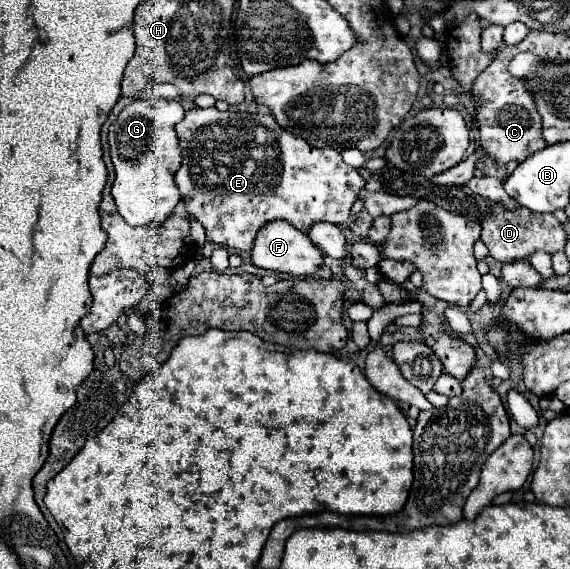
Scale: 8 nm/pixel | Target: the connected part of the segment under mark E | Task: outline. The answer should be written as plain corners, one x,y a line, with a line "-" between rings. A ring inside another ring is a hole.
190,108
184,116
182,122
176,124
176,134
179,138
180,148
182,148
182,202
186,204
186,212
188,218
196,218
204,230
206,230
206,238
218,246
224,246
230,252
250,252
254,238
258,234
258,230
272,220
286,220
290,224
294,224
298,230
302,232
310,232
310,226
314,222
332,222
332,224
344,224
350,220
350,208
356,202
358,192
362,190
362,186
366,184
366,180
360,176
360,172
356,168
352,168
350,164
346,164
342,160
342,154
334,148
314,148
310,146
304,138
298,138
294,134
290,134
288,130
282,130
282,126
278,126
278,122
274,122
272,116
260,116
260,114
250,114
250,112
220,112
216,108

